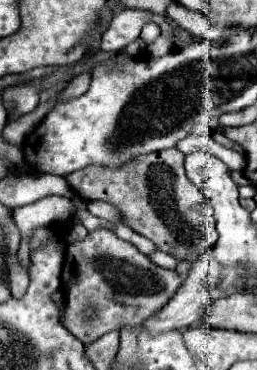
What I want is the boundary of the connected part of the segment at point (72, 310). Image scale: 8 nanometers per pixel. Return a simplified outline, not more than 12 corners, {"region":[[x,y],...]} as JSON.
{"region":[[112,231],[68,245],[62,325],[142,325],[182,285]]}

